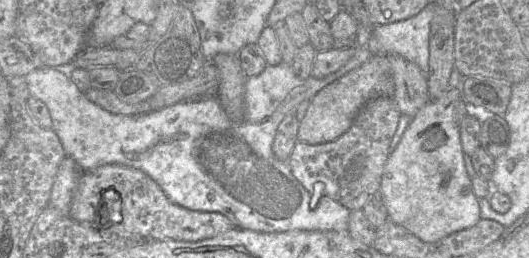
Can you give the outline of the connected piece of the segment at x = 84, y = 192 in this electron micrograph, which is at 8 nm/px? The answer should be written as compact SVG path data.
M104 164L90 170L80 171L78 182L70 205L69 216L87 226L92 226L98 230L99 214L98 205L102 194L107 189L116 191L121 199L120 219L118 222L108 220L103 226L109 226L108 233L103 235L116 235L124 237L134 237L136 239L155 241L180 241L196 242L203 239L213 238L237 229L228 218L217 212L196 211L184 208L173 203L160 186L143 171L120 164Z

